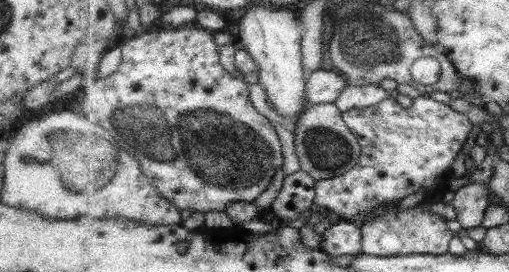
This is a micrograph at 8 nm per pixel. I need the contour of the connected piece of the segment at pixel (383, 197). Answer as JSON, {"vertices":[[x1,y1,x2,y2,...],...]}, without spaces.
{"vertices":[[422,94,413,99,410,108,405,109,398,103,398,99,390,97,374,107,343,112,343,116,354,133,358,135,363,145,363,154,359,165,349,173,335,179,318,181,315,203,321,209,330,209,340,214,345,220,354,222,362,222,370,214,390,209,402,199,418,193,420,189,427,190,426,201,450,191,448,181,452,179,452,165,474,131,474,123,470,121,468,115,464,115,464,112,456,111,446,103]]}

